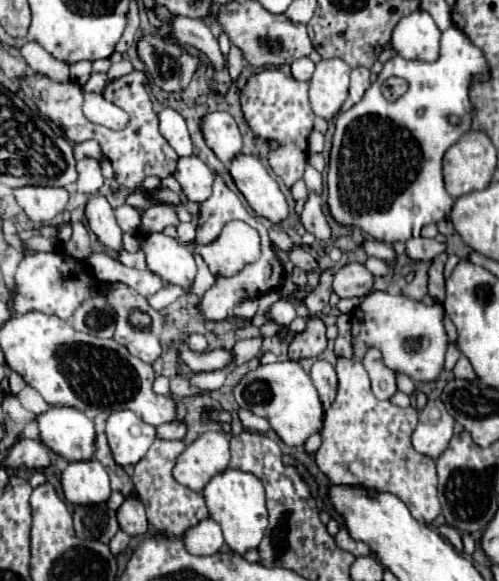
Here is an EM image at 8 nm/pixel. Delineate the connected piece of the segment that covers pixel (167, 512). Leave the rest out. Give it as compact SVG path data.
M156 438L150 450L146 452L146 456L134 466L134 474L132 474L132 482L138 492L138 500L146 508L148 522L154 526L156 532L166 532L168 536L182 536L190 526L196 526L200 520L208 518L208 508L204 504L204 498L172 478L176 456L182 450L184 450L184 442Z

